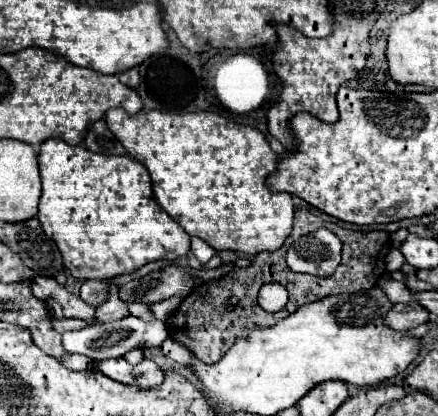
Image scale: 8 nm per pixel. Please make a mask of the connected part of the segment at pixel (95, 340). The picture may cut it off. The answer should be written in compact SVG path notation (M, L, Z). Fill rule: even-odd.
M133 315L121 319L121 321L113 321L113 323L97 323L97 325L87 325L81 331L69 331L63 333L63 347L67 349L67 353L77 353L77 355L85 355L89 359L101 361L101 359L111 359L111 357L123 357L127 351L131 349L155 349L161 347L161 343L167 339L167 327L163 321L153 321L153 323L145 323L143 319L137 319Z

